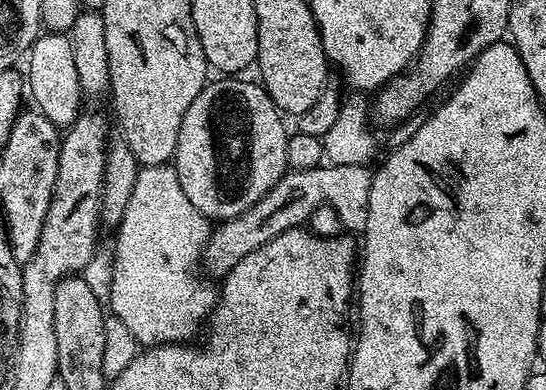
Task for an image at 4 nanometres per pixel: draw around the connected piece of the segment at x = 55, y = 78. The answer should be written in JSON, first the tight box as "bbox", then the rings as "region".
{"bbox":[26,33,82,128],"region":[[[41,33],[32,43],[31,50],[26,55],[28,74],[26,73],[26,90],[34,101],[35,109],[45,114],[57,128],[67,128],[82,113],[80,98],[82,91],[78,84],[78,72],[74,65],[74,51],[70,49],[67,33]]]}

